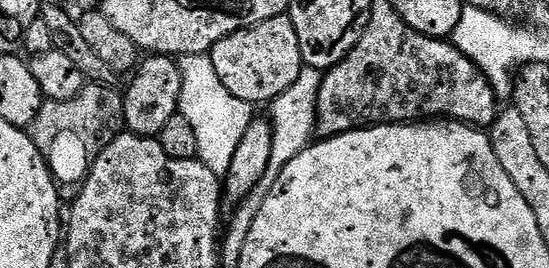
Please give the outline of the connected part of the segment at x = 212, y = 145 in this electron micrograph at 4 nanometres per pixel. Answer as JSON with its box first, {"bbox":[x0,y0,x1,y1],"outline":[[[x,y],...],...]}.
{"bbox":[178,54,254,176],"outline":[[[186,54],[179,59],[178,67],[182,78],[180,88],[179,113],[190,120],[190,128],[194,128],[194,136],[198,140],[196,153],[201,162],[206,164],[217,176],[227,175],[230,160],[234,160],[234,152],[238,152],[238,144],[242,144],[242,136],[254,121],[253,103],[234,96],[218,80],[218,72],[214,72],[214,64],[208,54]]]}

